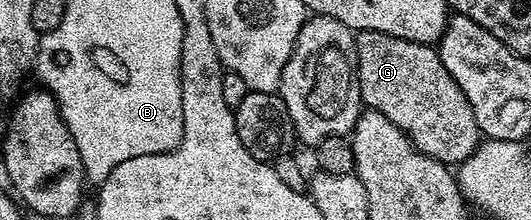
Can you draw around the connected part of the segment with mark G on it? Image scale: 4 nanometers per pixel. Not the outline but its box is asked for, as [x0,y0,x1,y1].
[355,30,481,164]

